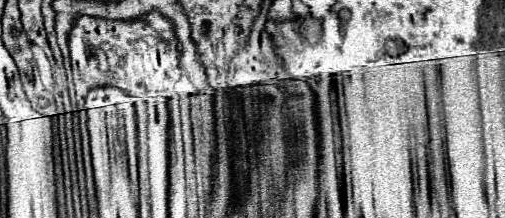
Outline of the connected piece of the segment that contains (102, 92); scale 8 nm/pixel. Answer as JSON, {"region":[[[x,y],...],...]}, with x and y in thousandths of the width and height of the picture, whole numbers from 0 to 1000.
{"region":[[[192,394],[184,413],[176,413],[172,459],[168,459],[168,495],[196,495],[196,486],[220,486],[220,477],[236,477],[248,468],[251,431],[232,404],[232,394]]]}

